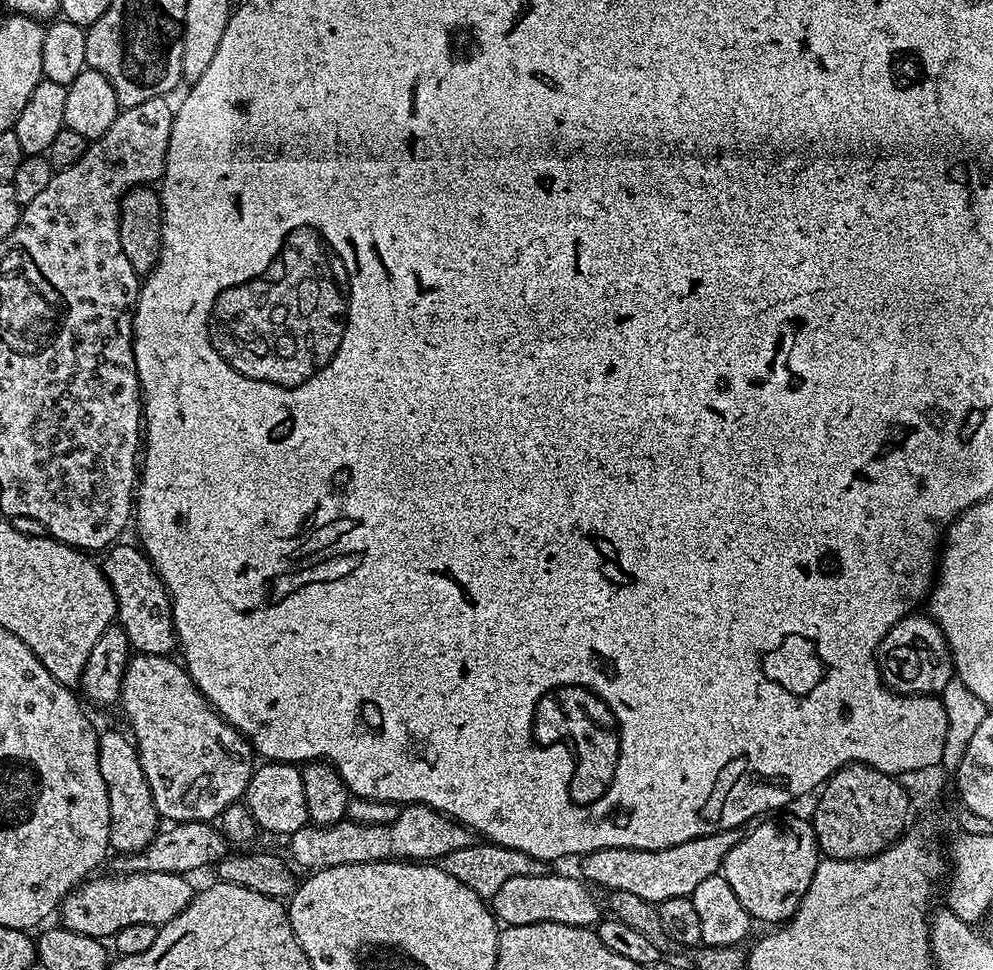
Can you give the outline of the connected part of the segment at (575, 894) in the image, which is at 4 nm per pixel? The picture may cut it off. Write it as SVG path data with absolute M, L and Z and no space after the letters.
M549 870L545 876L509 878L502 890L490 898L492 914L504 926L565 924L577 930L591 929L602 919L602 904L596 901L592 893L595 891L583 879L573 876L559 876L556 870Z

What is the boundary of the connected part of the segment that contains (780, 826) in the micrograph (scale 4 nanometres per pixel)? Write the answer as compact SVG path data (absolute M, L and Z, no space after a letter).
M788 814L764 818L752 826L757 828L749 827L726 854L722 869L726 882L730 882L738 902L746 906L753 921L772 924L768 926L780 926L792 919L822 859L811 819L784 815Z

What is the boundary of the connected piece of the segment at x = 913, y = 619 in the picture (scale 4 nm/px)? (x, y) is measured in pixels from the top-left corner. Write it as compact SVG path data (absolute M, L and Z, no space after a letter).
M927 614L916 615L903 616L882 638L876 651L876 667L885 684L894 692L905 696L940 694L954 680L952 651L932 617Z

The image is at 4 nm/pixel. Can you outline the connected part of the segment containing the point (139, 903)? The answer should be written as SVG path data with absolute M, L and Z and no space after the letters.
M130 872L115 875L97 875L81 883L80 887L72 889L58 909L59 923L78 934L112 938L118 930L122 930L122 926L134 926L134 922L157 926L168 924L170 918L186 910L194 895L194 887L188 881L191 879L178 872Z

